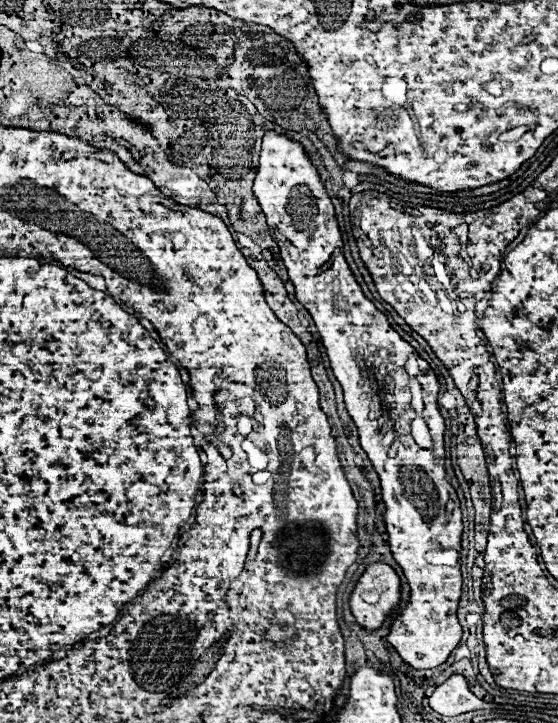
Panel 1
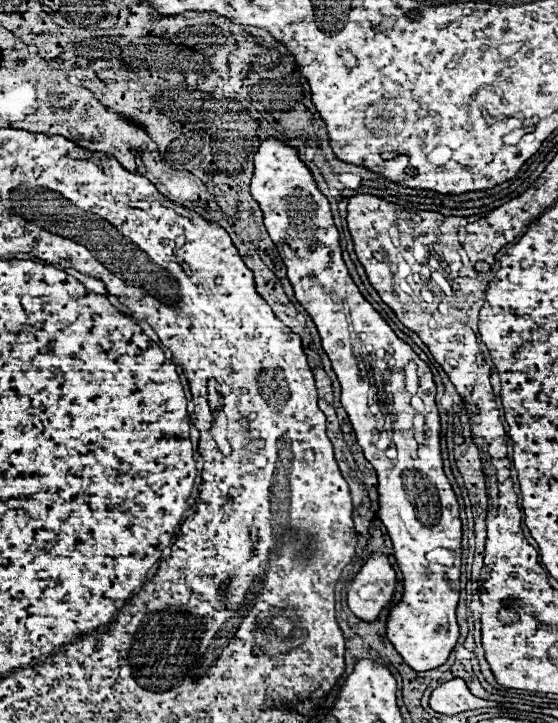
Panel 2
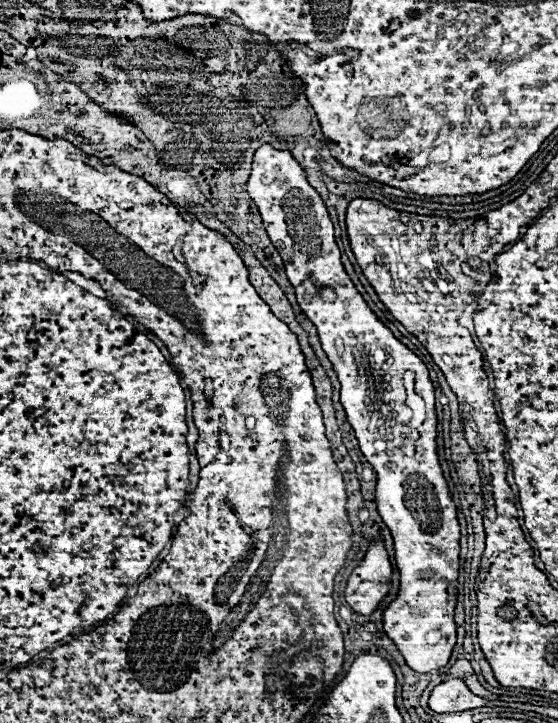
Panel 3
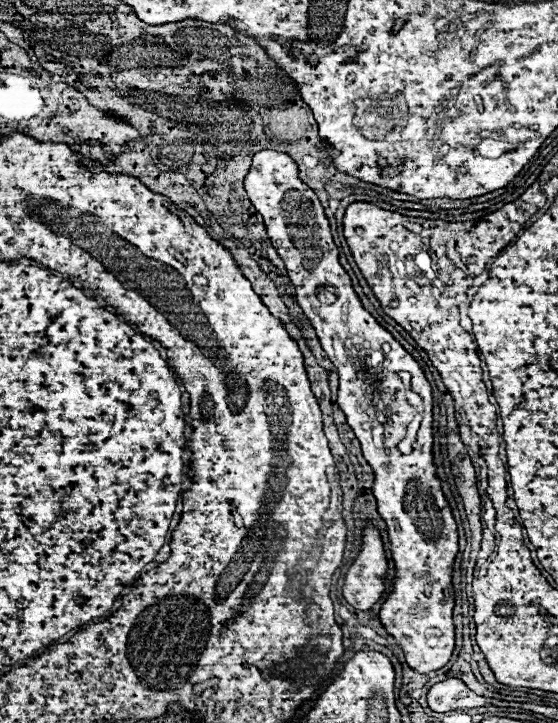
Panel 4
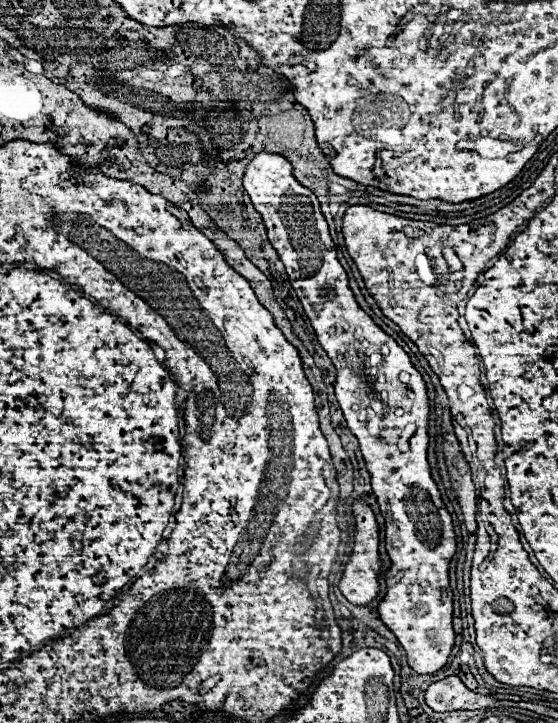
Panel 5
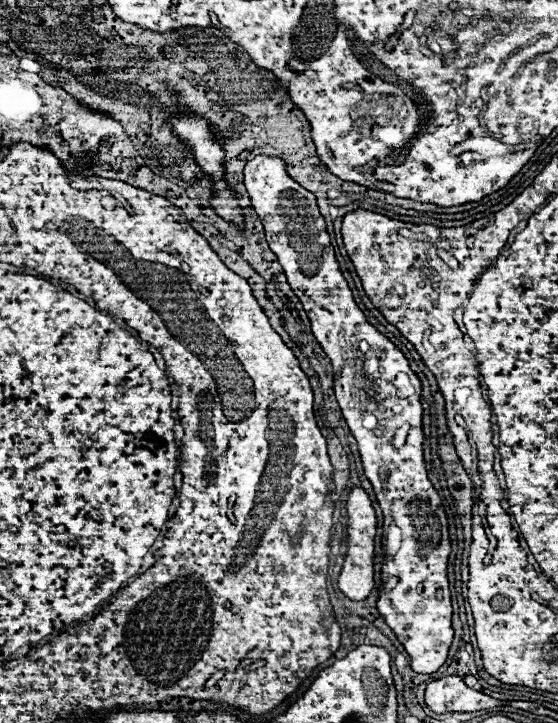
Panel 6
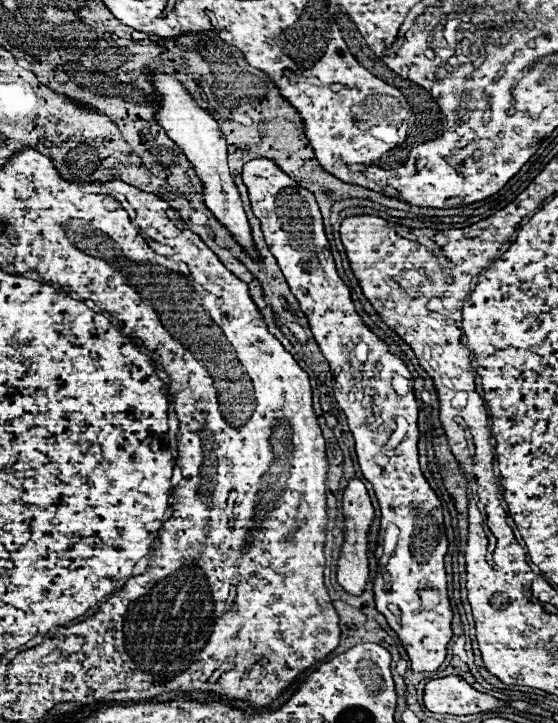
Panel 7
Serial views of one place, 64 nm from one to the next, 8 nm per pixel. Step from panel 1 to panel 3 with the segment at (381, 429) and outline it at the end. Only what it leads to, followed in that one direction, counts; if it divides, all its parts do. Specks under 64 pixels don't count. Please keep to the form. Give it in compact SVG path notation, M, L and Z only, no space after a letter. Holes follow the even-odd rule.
M264 144L256 150L252 162L252 174L248 178L246 190L254 204L260 210L264 220L264 228L276 250L280 252L288 280L296 290L298 304L308 320L316 326L324 352L328 354L334 370L338 372L342 390L340 402L348 416L350 426L354 426L356 438L360 442L360 450L366 460L374 466L378 482L376 482L376 504L378 514L382 516L384 524L388 526L394 538L394 558L400 572L400 588L398 596L384 608L384 630L388 638L394 640L406 664L420 672L432 672L448 664L452 648L456 644L456 624L454 624L454 606L456 606L456 578L458 578L458 552L460 552L460 524L456 518L456 506L450 498L446 480L440 470L440 462L436 456L436 412L434 412L434 386L428 380L428 370L424 362L412 354L400 340L392 336L392 332L374 316L368 304L362 300L358 290L354 288L352 280L344 272L340 262L340 250L334 240L334 226L330 222L328 210L318 196L318 192L308 184L302 166L292 158L290 152L274 152L270 144ZM414 370L418 376L418 392L426 402L426 420L424 432L420 434L418 452L414 456L406 456L400 446L404 444L406 436L410 434L408 422L412 418L412 410L404 408L406 392L402 386L402 372Z

